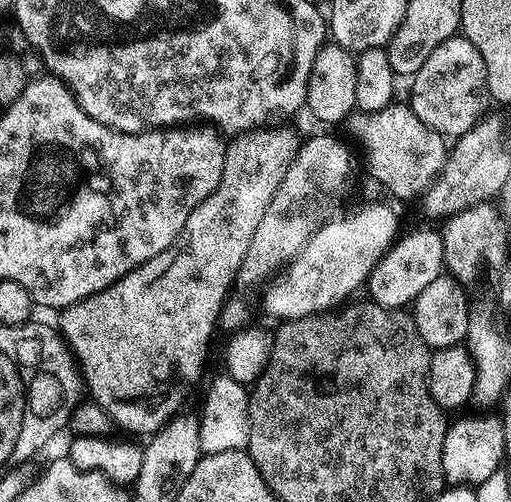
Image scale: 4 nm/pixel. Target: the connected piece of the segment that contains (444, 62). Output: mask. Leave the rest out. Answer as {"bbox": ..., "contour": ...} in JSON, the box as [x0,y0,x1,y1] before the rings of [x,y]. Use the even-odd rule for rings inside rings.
{"bbox":[410,36,489,140],"contour":[[[462,36],[437,44],[437,48],[429,52],[429,60],[421,64],[410,82],[411,111],[447,140],[456,140],[469,132],[489,106],[485,60],[481,60],[481,52],[477,52],[477,48]]]}

